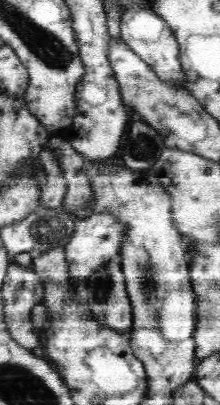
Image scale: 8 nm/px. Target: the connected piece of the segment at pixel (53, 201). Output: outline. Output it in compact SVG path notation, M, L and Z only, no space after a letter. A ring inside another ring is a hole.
M48 150L41 152L41 161L45 163L45 169L48 172L48 179L40 188L36 198L36 205L38 208L59 208L62 206L63 200L66 196L65 179L60 175L52 154Z

